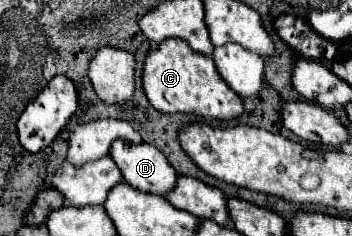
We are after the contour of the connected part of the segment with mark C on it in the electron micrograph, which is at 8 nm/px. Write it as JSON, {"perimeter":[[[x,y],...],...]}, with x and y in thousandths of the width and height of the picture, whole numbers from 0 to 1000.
{"perimeter":[[[466,174],[466,191],[426,216],[415,242],[403,343],[420,428],[455,479],[545,479],[625,513],[670,504],[688,479],[688,419],[670,411],[670,394],[648,377],[636,335],[614,309],[602,242],[580,242],[574,225],[545,216],[534,191],[523,191],[523,174]]]}

